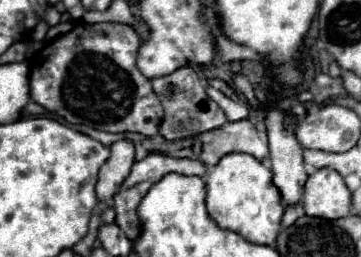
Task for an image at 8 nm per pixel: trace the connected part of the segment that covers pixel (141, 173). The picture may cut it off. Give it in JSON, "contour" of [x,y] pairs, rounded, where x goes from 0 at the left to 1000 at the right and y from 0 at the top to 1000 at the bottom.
{"contour":[[[416,595],[410,611],[399,611],[393,626],[377,626],[360,681],[349,689],[349,704],[338,712],[327,759],[316,767],[316,813],[321,813],[321,875],[349,907],[349,922],[360,922],[360,938],[377,938],[388,914],[388,844],[382,844],[382,798],[399,774],[399,759],[410,751],[410,735],[438,712],[454,681],[465,673],[499,673],[499,681],[543,681],[543,689],[565,689],[571,681],[571,642],[560,626],[543,619],[482,619],[449,595]]]}

